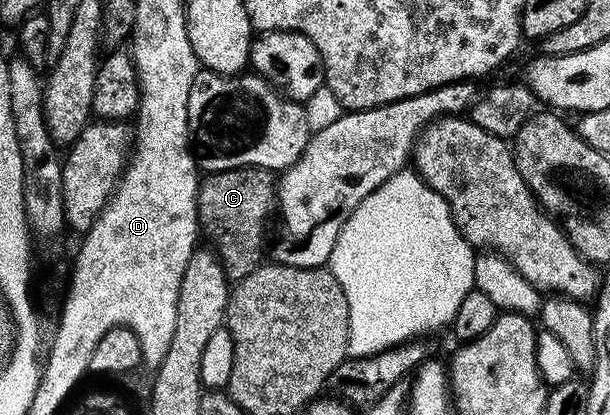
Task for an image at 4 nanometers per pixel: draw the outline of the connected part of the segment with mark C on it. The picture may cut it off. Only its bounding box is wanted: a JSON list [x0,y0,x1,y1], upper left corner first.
[196,167,278,281]

